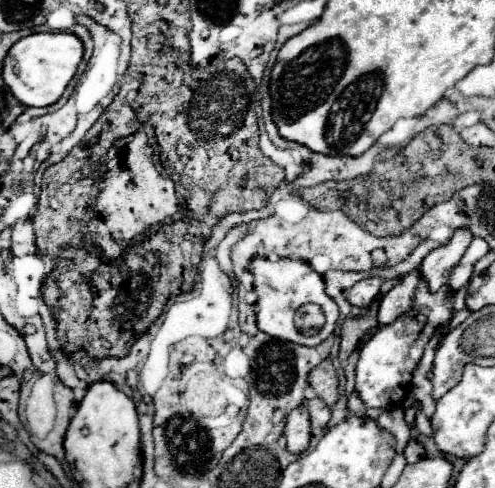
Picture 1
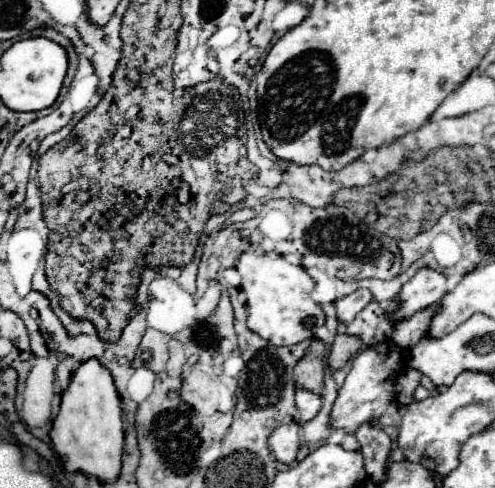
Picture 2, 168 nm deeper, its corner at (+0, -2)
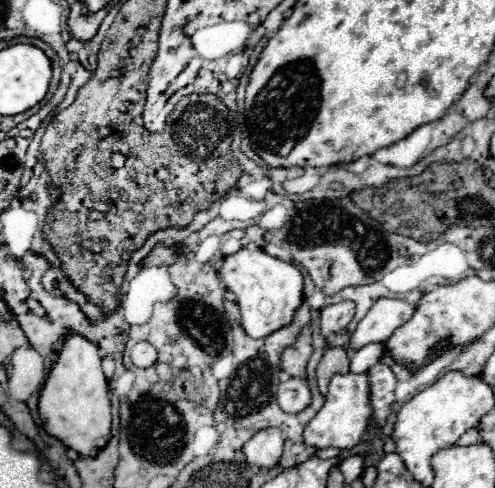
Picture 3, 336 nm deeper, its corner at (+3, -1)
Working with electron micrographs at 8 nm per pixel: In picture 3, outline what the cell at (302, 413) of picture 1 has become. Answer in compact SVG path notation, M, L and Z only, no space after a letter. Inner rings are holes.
M270 427L264 431L258 431L246 445L244 455L250 465L256 465L260 469L272 469L278 465L284 449L284 437L278 427Z

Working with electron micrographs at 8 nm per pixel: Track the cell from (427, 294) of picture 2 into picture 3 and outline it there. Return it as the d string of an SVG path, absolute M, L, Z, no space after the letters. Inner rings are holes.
M378 299L368 315L358 323L348 347L358 351L368 343L384 343L400 325L404 325L416 311L418 303L408 303L404 299Z

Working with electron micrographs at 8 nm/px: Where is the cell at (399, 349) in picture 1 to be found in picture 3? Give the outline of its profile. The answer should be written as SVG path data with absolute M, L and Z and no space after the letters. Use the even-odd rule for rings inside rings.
M356 373L336 375L330 383L330 391L326 395L324 407L304 429L304 443L316 449L324 449L324 447L352 449L362 439L364 429L368 425L368 417L372 415L370 397L372 397L372 389L370 389L368 375L356 375Z

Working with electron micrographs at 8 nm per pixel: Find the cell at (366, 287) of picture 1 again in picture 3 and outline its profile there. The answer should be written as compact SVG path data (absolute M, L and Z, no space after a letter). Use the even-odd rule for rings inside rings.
M340 301L340 303L324 307L320 313L322 313L322 319L320 319L322 335L328 337L332 331L342 331L348 327L348 323L352 321L352 317L356 313L356 303Z

